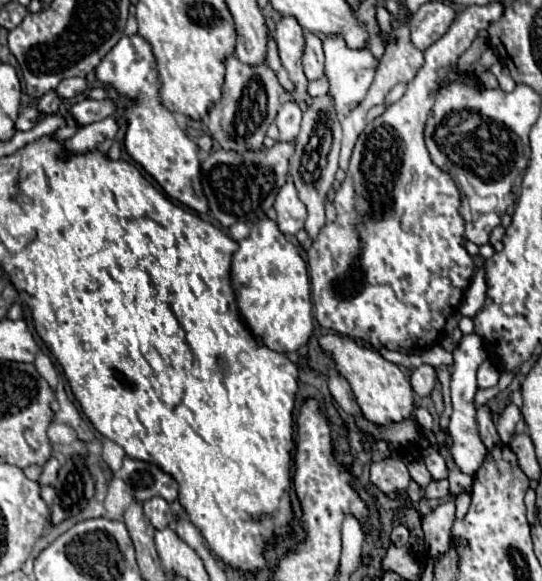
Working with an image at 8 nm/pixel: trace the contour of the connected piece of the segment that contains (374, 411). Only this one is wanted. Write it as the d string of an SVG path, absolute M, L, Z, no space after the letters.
M323 335L319 337L321 347L331 353L337 371L349 381L355 401L361 407L361 413L365 419L369 419L375 425L391 425L391 423L401 423L409 417L413 417L415 411L415 393L411 389L407 373L395 365L385 361L377 351L371 347L357 345L349 337L339 337L339 335Z

